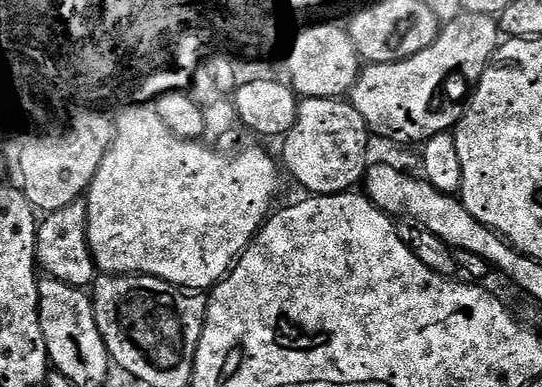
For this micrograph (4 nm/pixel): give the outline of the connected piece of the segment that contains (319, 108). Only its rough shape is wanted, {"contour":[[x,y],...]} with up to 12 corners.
{"contour":[[308,97],[282,139],[307,194],[353,190],[367,125],[350,101]]}

